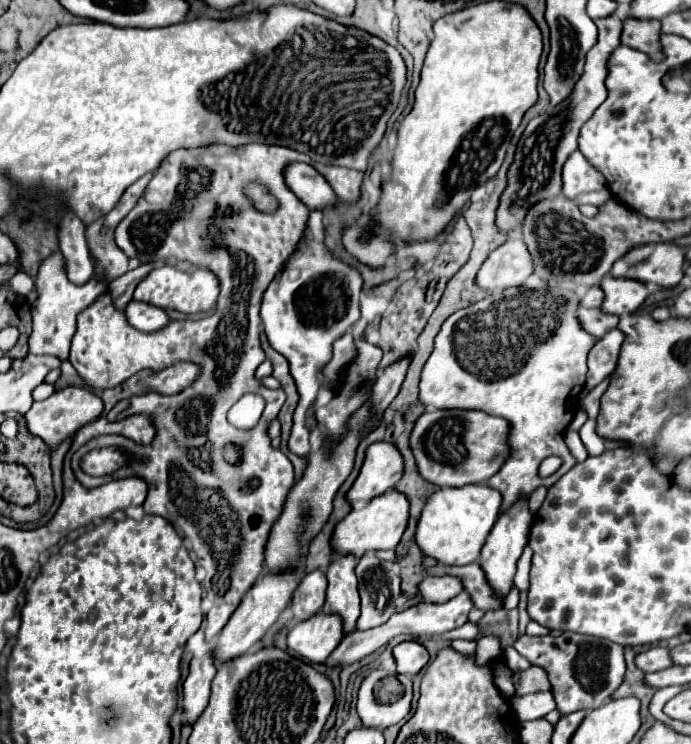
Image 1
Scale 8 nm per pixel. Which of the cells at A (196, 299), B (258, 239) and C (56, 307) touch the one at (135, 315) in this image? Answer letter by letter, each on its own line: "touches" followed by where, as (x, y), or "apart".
A: touches (148, 304)
B: touches (140, 329)
C: apart

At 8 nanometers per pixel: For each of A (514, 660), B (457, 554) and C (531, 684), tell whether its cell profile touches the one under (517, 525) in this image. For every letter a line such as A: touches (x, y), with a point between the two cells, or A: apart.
A: apart
B: touches (486, 537)
C: apart

